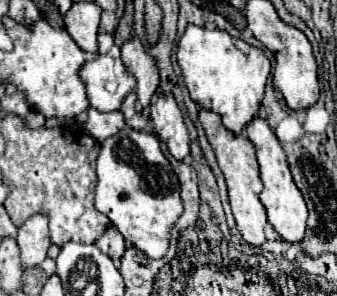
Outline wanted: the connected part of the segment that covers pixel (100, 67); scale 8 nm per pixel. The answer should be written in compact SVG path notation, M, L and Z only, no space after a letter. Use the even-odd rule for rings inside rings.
M99 33L99 57L81 69L91 107L103 112L119 111L125 95L135 87L135 77L121 61L113 33Z

